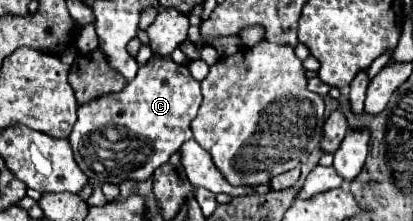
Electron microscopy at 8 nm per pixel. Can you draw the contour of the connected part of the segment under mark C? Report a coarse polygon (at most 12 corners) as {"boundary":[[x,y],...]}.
{"boundary":[[154,55],[78,107],[90,181],[144,181],[192,139],[200,83]]}

